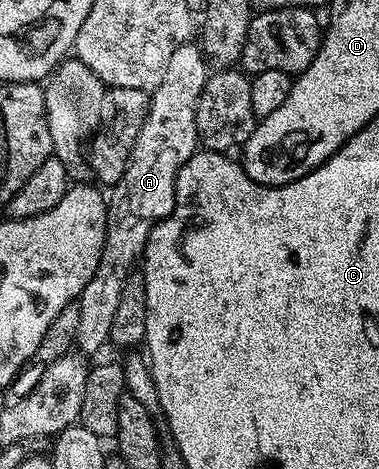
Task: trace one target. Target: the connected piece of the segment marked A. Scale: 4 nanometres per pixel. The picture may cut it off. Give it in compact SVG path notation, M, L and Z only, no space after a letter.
M199 45L180 46L178 52L170 56L170 65L166 67L166 76L162 76L162 84L151 91L148 115L142 124L142 132L138 132L138 140L134 140L128 167L115 186L111 187L110 197L107 199L106 240L102 256L98 260L98 268L94 268L90 284L82 288L78 299L75 349L85 355L96 354L104 345L109 345L110 328L118 313L122 288L143 259L148 237L156 223L170 216L170 212L176 207L176 177L182 164L186 164L186 160L190 160L190 156L198 149L196 102L209 75L210 67Z

